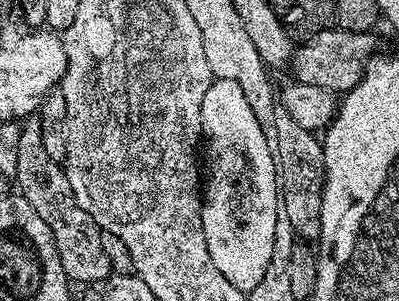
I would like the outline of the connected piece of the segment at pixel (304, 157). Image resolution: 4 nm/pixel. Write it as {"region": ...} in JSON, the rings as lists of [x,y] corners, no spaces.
{"region":[[[280,106],[275,110],[276,145],[279,146],[279,196],[287,206],[288,219],[291,226],[302,241],[313,242],[321,234],[321,207],[323,206],[323,190],[325,189],[325,145],[314,133],[309,132],[287,110]]]}

